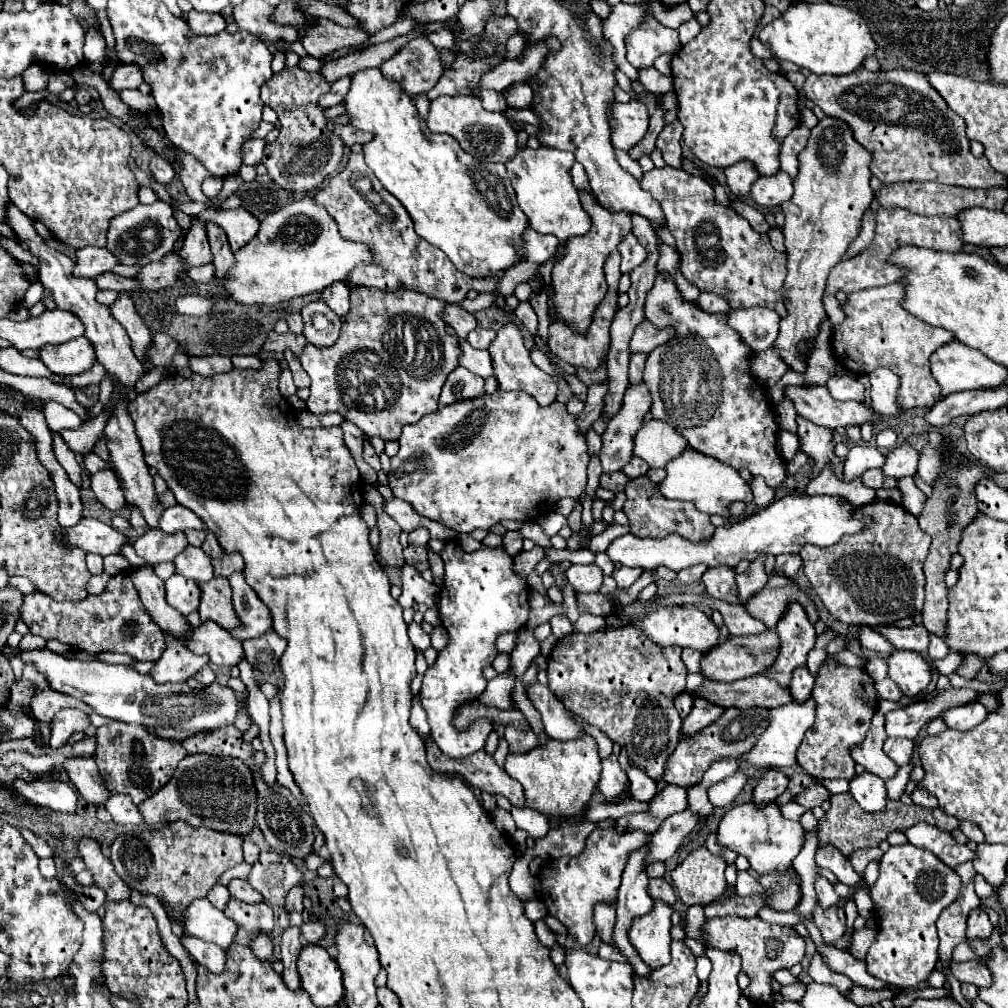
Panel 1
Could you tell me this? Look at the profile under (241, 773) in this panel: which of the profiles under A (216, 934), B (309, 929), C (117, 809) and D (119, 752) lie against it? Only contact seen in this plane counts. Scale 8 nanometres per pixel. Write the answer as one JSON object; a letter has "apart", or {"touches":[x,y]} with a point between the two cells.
{"A":"apart","B":"apart","C":{"touches":[141,815]},"D":{"touches":[165,784]}}

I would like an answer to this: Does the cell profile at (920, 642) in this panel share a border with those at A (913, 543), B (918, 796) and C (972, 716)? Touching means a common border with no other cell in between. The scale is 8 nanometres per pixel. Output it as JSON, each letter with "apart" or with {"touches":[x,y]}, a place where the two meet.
{"A":{"touches":[882,625]},"B":"apart","C":"apart"}

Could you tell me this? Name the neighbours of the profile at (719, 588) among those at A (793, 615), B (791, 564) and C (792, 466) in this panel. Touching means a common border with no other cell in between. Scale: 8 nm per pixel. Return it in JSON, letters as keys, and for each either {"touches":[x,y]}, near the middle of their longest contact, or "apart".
{"A":"apart","B":"apart","C":"apart"}

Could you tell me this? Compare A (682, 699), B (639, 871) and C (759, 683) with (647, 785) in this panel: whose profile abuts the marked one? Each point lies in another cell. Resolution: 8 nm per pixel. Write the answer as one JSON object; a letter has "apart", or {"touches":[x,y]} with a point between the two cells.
{"A":"apart","B":"apart","C":"apart"}

